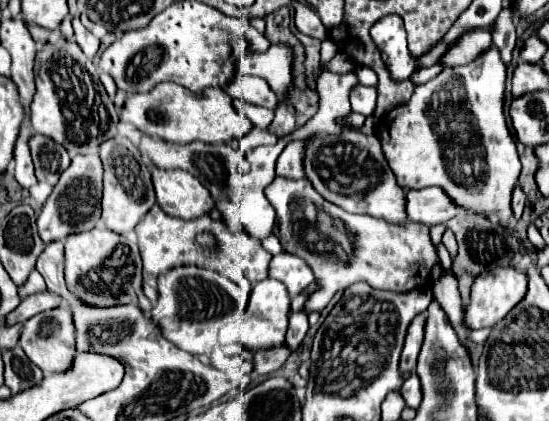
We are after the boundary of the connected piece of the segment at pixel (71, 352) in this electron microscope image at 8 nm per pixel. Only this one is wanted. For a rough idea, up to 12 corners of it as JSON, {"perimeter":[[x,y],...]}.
{"perimeter":[[67,306],[23,324],[19,344],[43,374],[73,364]]}

